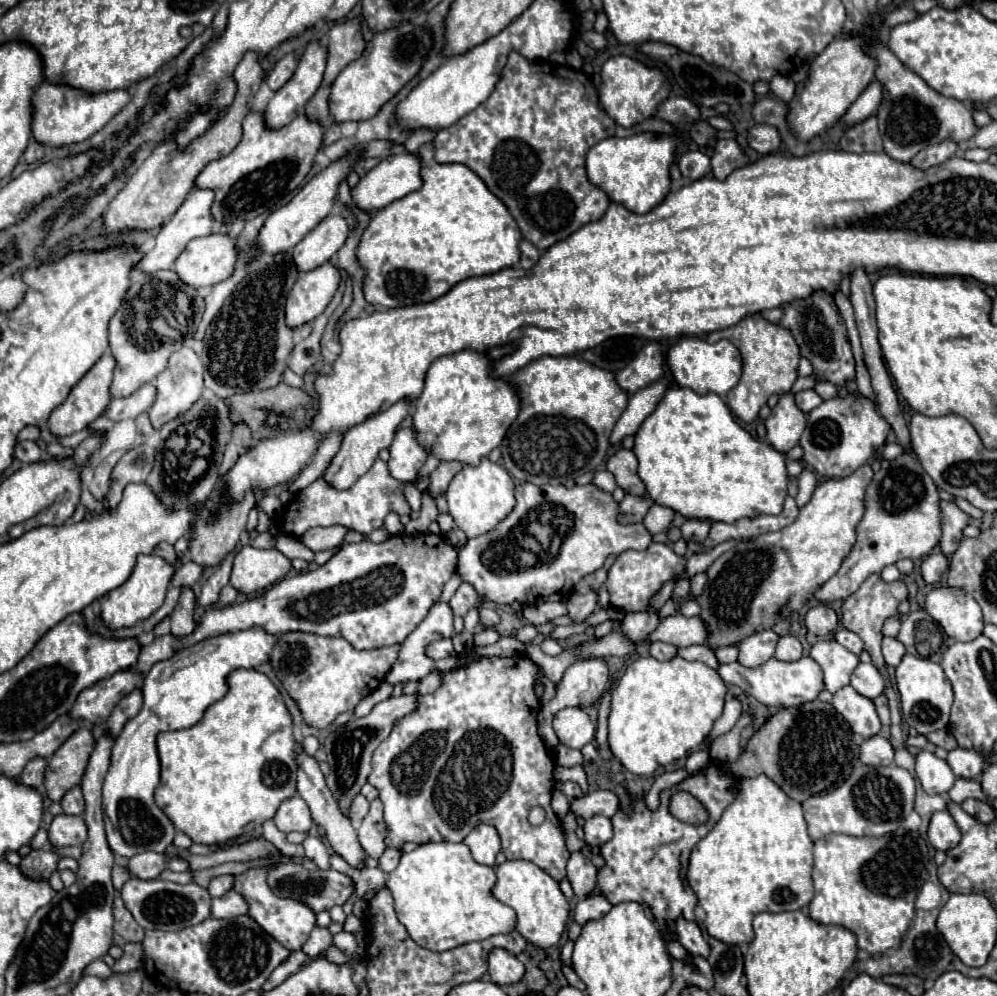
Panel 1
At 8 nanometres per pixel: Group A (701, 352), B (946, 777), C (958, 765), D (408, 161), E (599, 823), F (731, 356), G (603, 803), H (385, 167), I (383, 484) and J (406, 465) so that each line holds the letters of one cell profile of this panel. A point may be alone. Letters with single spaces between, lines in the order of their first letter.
A F
B
C
D H
E
G
I
J

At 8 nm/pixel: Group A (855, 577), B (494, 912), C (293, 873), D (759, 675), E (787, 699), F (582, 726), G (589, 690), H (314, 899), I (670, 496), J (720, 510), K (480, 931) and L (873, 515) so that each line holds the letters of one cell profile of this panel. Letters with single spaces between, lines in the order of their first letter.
A L
B K
C H
D E
F
G
I J

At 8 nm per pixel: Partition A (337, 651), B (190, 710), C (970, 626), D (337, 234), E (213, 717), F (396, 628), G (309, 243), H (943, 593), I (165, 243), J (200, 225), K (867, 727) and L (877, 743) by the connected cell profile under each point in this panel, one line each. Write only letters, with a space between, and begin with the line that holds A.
A
B
C H
D G
E
F
I J
K
L

